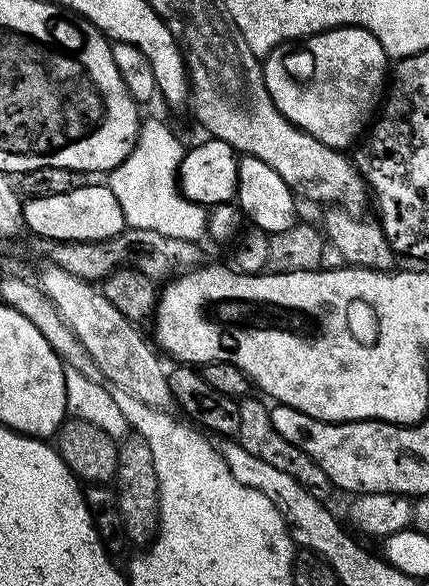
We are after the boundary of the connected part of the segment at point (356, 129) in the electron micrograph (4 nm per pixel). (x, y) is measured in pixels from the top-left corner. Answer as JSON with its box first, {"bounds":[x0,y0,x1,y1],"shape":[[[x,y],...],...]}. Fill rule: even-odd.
{"bounds":[262,27,390,149],"shape":[[[333,27],[331,31],[307,36],[302,45],[275,47],[270,54],[263,56],[262,66],[266,89],[282,117],[322,141],[322,145],[348,149],[356,138],[359,140],[365,134],[366,128],[373,122],[374,112],[386,91],[390,56],[384,52],[378,37],[374,37],[372,31],[361,27]]]}

